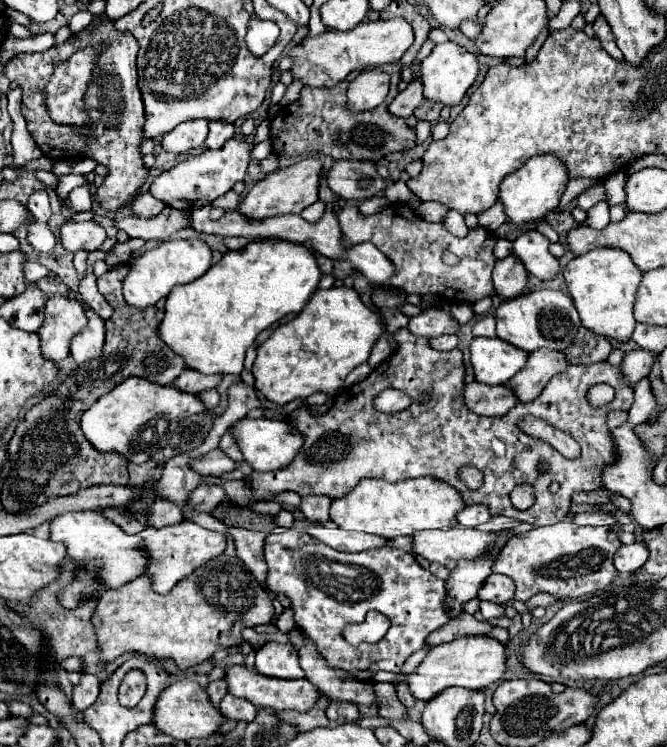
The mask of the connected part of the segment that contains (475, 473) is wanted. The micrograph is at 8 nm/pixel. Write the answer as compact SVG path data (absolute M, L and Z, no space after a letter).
M462 466L460 470L458 470L458 478L470 488L470 490L478 490L480 486L482 486L482 472L478 470L478 468L474 468L474 466Z

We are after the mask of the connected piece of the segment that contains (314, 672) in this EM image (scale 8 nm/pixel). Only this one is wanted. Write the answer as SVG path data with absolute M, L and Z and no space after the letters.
M294 628L294 632L290 632L288 636L290 636L290 644L298 652L300 668L306 672L306 680L310 680L320 694L324 694L330 700L378 706L372 682L362 682L350 676L348 672L330 668L326 660L318 654L316 644L304 632L298 632Z

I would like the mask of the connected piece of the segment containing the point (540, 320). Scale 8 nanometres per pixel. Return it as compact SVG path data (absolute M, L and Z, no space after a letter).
M532 290L514 300L502 302L496 310L498 338L524 352L532 352L536 348L550 348L562 352L572 344L578 328L580 318L572 304L572 298L558 290Z

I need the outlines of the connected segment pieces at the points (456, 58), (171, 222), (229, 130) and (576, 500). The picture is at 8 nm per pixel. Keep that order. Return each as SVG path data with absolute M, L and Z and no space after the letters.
M444 42L436 44L434 52L422 60L422 88L424 88L424 98L430 102L438 102L444 106L458 106L462 98L466 96L468 88L474 84L478 76L478 62L476 56L466 52L462 46L456 42Z
M164 208L160 214L156 214L150 220L142 220L138 216L114 218L116 230L126 232L130 238L144 238L144 240L168 240L178 230L188 226L190 220L174 208Z
M224 120L210 122L208 128L210 128L210 132L204 142L206 148L222 148L222 144L234 136L234 124L224 122Z
M600 488L598 490L594 490L592 492L578 492L572 496L572 502L574 504L599 504L599 503L607 503L610 502L610 496L612 496L612 492Z

